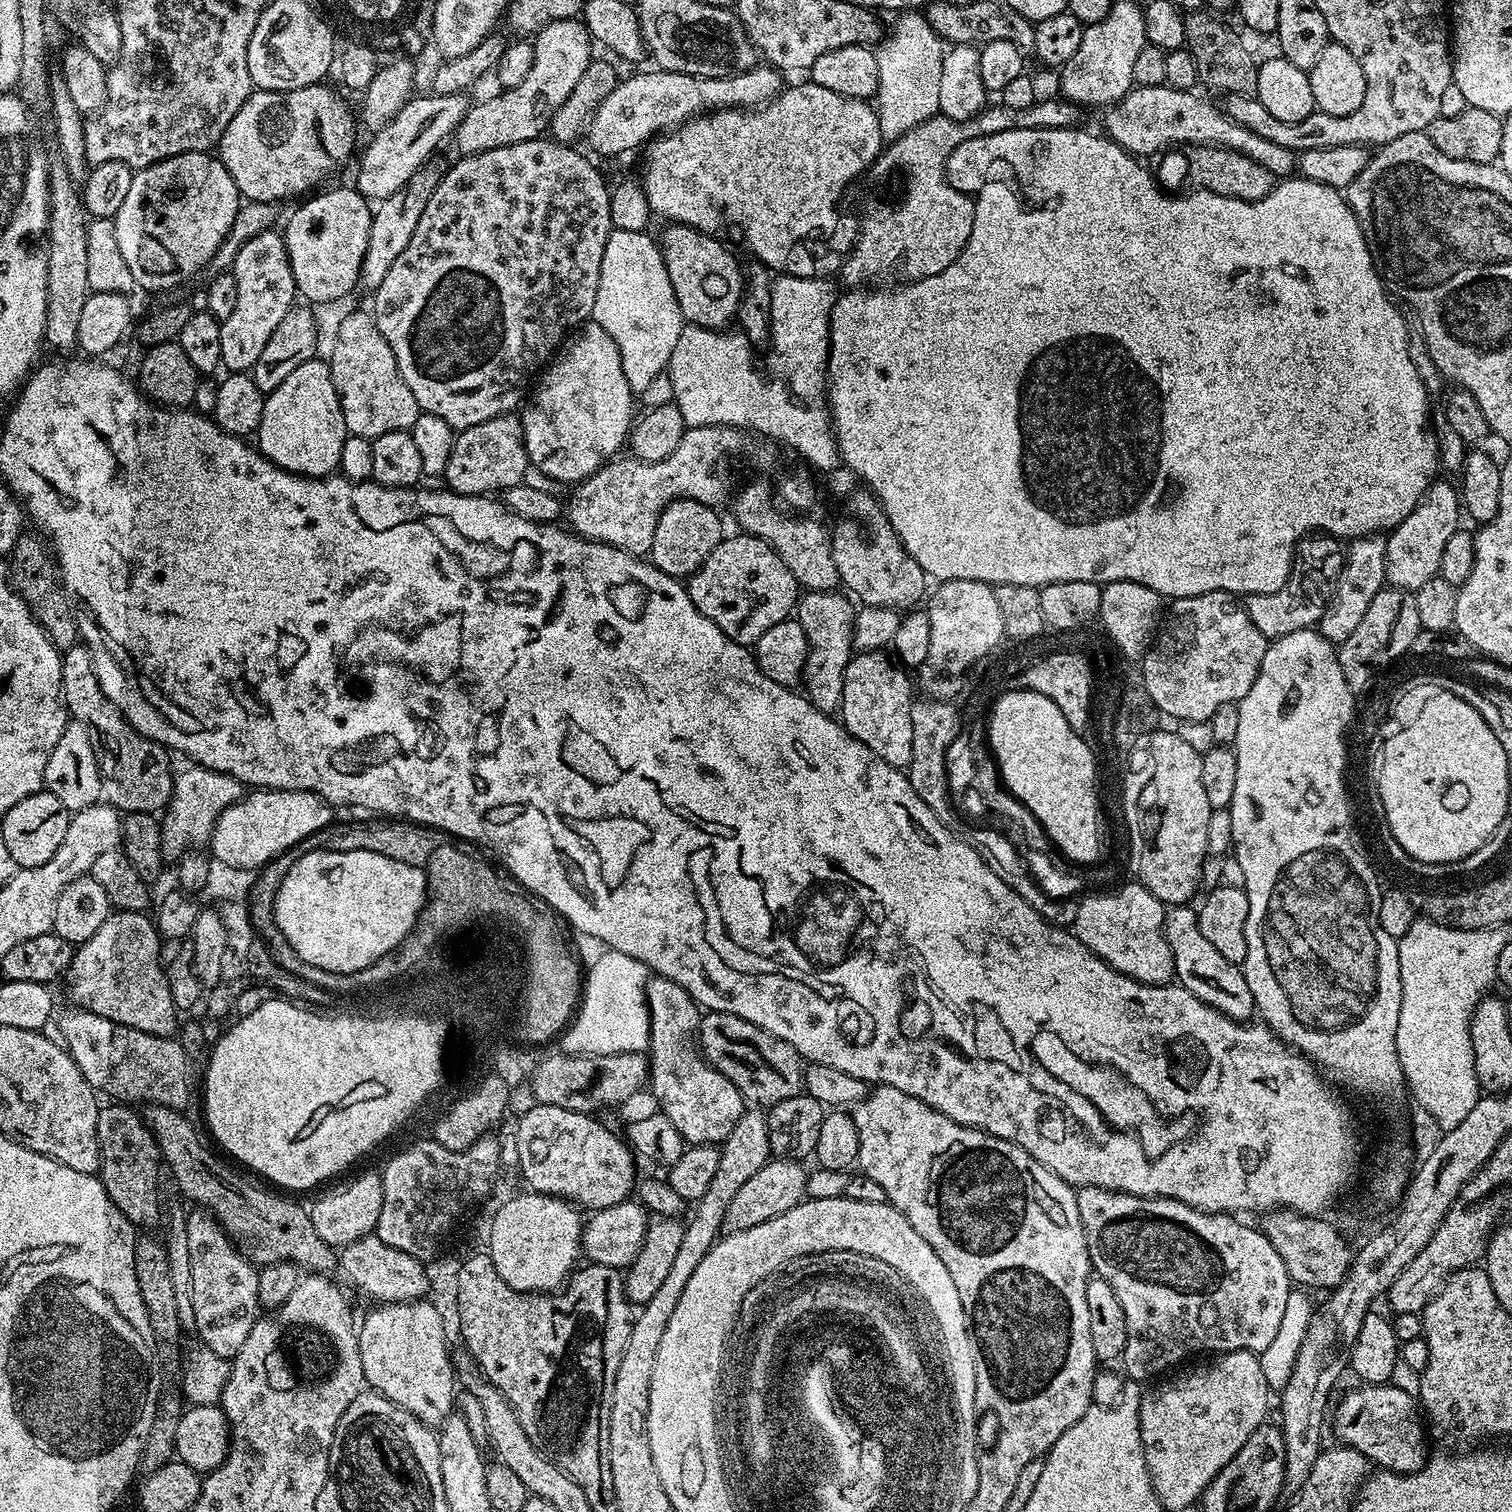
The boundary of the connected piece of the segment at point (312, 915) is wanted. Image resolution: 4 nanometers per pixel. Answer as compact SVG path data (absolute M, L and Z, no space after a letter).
M314 849L310 853L298 858L278 886L276 896L273 897L273 918L277 923L278 930L285 935L290 948L302 962L310 966L318 966L322 970L337 972L340 975L350 975L371 967L376 960L389 955L400 947L400 943L406 938L408 932L416 924L416 919L424 909L425 901L428 899L428 880L423 867L407 865L406 862L395 861L394 858L386 857L383 854L371 852L370 850L346 850L345 852L332 852L330 849Z

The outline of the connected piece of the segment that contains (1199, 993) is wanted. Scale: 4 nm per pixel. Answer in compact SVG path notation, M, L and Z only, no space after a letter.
M1172 906L1164 917L1164 937L1174 958L1175 979L1194 998L1217 1008L1231 1020L1248 1022L1256 1012L1254 994L1250 994L1250 986L1246 986L1243 967L1218 954L1218 949L1202 934L1196 917L1197 909L1192 906Z

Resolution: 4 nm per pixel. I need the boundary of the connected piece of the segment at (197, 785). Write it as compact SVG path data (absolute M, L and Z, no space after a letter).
M187 767L175 773L172 798L168 801L167 808L163 809L160 820L161 852L170 860L176 860L191 846L200 848L202 844L207 845L212 838L212 827L216 825L222 810L226 810L246 792L245 785L232 776L209 768Z

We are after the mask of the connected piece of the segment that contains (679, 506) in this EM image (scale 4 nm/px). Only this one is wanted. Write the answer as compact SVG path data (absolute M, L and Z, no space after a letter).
M697 500L670 502L662 518L658 518L658 530L654 530L651 563L655 564L658 570L677 578L687 578L697 572L726 536L724 524L716 512L719 511L715 507Z

